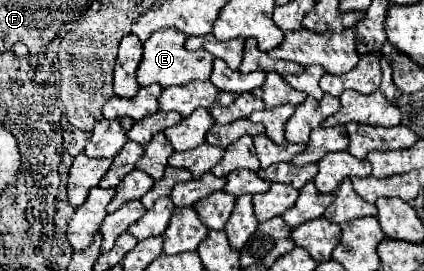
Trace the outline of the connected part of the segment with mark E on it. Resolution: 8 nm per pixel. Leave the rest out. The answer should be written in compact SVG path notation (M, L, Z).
M174 28L170 30L158 30L154 32L146 42L144 42L144 54L136 72L136 80L140 86L148 86L148 84L160 84L160 86L174 86L174 84L186 84L192 80L208 80L210 72L212 72L212 60L214 56L210 56L210 52L206 50L196 50L190 52L184 48L184 40L186 36Z

